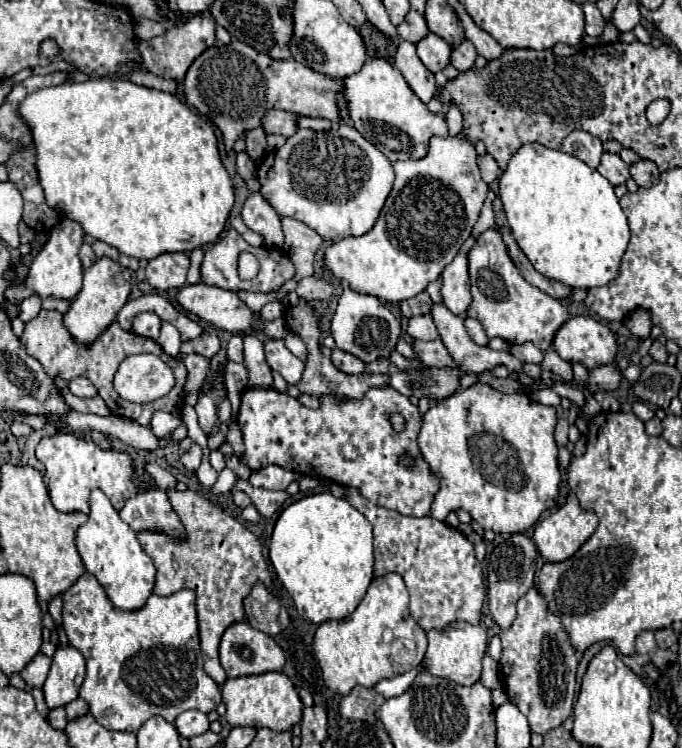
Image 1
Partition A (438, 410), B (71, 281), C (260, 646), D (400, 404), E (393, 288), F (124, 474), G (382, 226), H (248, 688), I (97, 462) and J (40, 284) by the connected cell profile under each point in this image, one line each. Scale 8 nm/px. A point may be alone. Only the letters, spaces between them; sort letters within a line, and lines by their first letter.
A
B J
C
D
E G
F I
H

